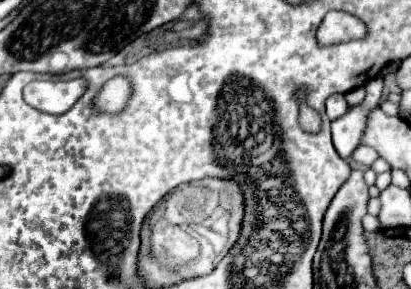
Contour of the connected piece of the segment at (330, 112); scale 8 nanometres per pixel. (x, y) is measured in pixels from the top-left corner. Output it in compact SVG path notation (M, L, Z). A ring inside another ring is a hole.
M333 94L333 96L327 98L325 108L327 108L327 116L329 116L329 120L335 120L335 118L343 116L343 114L347 112L349 106L347 106L347 100L345 100L343 94Z

